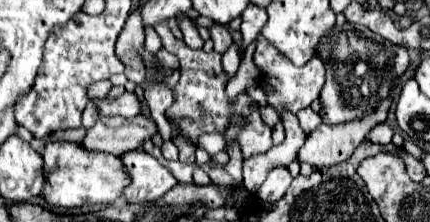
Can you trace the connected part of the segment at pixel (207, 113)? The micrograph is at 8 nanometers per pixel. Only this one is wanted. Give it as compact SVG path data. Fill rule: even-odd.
M169 20L157 22L155 30L157 30L163 46L169 52L173 52L179 58L179 64L181 64L181 78L175 86L175 102L167 110L167 118L177 120L179 128L183 130L183 134L191 142L195 142L199 134L217 132L217 134L225 136L225 142L227 142L225 152L237 140L239 146L241 146L243 160L247 160L255 154L265 154L273 146L271 144L271 128L263 122L259 104L249 96L247 90L239 92L233 102L227 98L225 84L227 84L229 76L227 76L227 72L223 70L223 64L221 64L223 54L219 54L215 50L213 52L203 52L203 50L189 48L183 40L173 36L173 32L169 28Z

